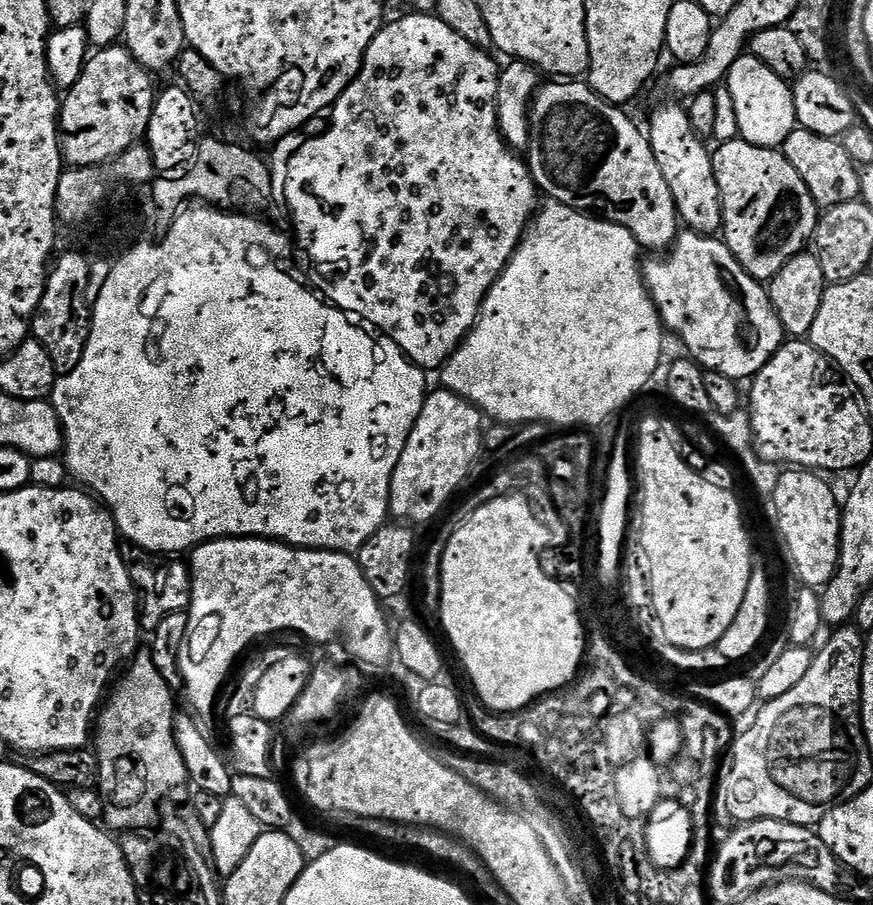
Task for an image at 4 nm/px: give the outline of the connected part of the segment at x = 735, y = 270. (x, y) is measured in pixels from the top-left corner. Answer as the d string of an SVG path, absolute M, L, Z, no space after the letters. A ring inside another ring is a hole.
M681 231L665 256L668 256L665 260L645 259L642 264L644 287L652 295L665 329L685 343L688 356L700 368L716 371L735 382L751 381L786 343L784 327L770 302L767 287L754 279L740 265L738 258L734 258L723 239L716 236L699 236L697 232Z

